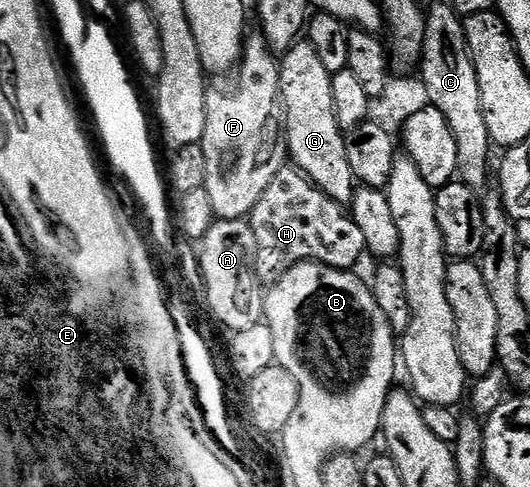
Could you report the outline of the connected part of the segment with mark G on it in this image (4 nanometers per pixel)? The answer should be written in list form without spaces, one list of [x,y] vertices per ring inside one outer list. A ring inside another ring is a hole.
[[[309,42],[292,45],[284,53],[278,69],[282,87],[286,151],[293,167],[303,172],[328,198],[337,204],[349,205],[354,198],[356,181],[352,166],[348,166],[346,138],[337,124],[333,108],[333,75],[324,68],[316,50]]]

